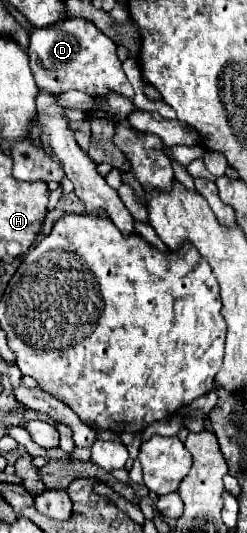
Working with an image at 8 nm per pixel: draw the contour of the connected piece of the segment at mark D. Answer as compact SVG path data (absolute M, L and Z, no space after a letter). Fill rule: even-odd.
M72 18L56 26L34 30L30 34L30 66L36 84L48 92L80 90L92 98L104 96L106 92L118 92L130 100L134 98L134 90L116 54L116 44L84 18ZM38 60L42 66L38 66Z

